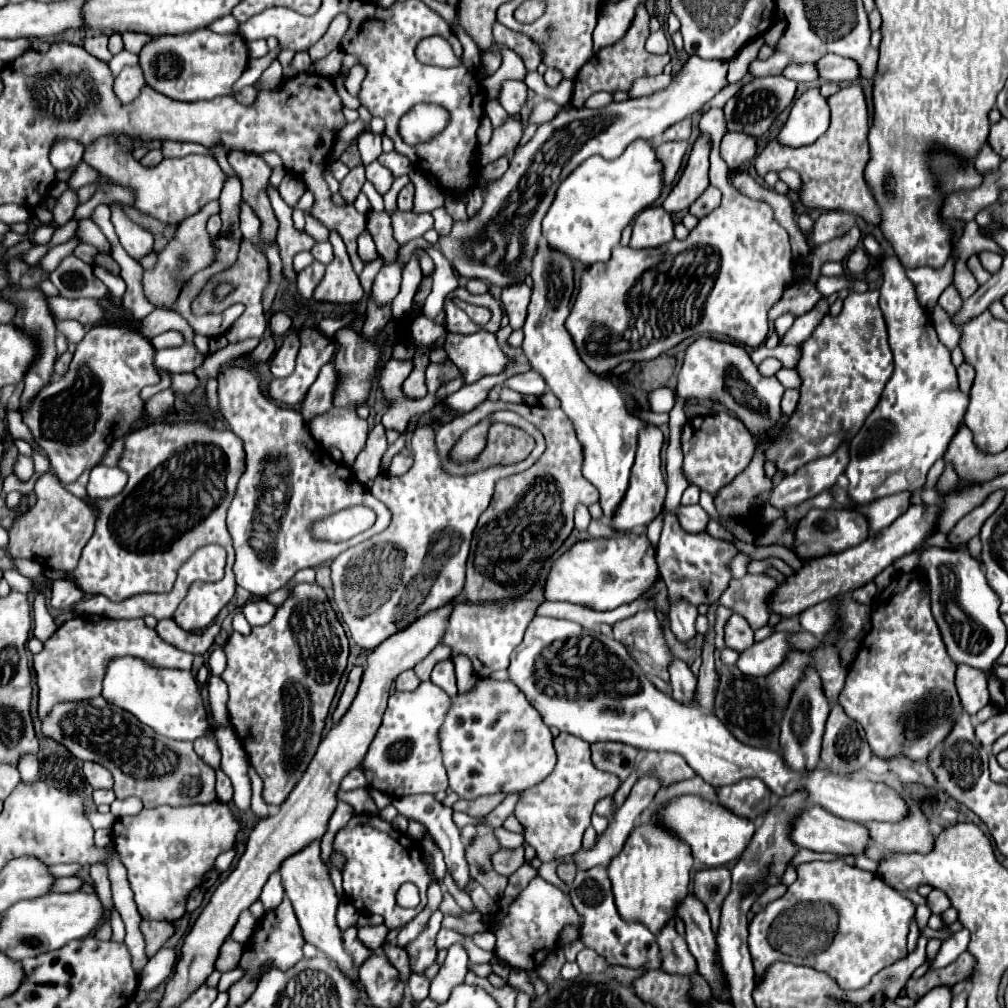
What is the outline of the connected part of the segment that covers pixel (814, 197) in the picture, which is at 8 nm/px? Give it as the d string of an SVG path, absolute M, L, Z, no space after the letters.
M859 86L841 88L839 94L833 94L829 100L831 108L831 124L829 130L813 144L801 148L781 146L777 140L771 140L757 156L755 169L759 177L764 178L764 170L772 168L791 168L801 176L799 200L805 208L815 210L841 210L841 212L855 212L867 224L879 224L879 206L871 200L871 192L863 180L863 168L869 160L869 144L867 144L867 130L869 130L869 116L863 90Z

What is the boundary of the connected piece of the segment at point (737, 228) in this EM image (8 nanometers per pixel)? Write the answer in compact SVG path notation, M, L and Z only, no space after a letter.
M709 108L699 122L699 130L711 138L709 181L710 185L722 192L721 206L715 208L709 216L701 218L701 222L685 240L673 240L651 250L617 246L609 262L591 264L583 272L581 290L565 322L565 328L571 334L581 360L593 374L607 374L627 360L653 360L685 338L701 334L723 334L739 344L757 348L767 336L769 308L781 298L783 290L795 278L789 236L775 222L771 206L763 200L751 200L743 196L729 180L728 167L719 152L721 138L727 132L723 110Z

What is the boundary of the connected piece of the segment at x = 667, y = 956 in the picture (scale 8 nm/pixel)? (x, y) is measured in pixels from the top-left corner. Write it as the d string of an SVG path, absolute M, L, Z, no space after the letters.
M675 918L657 934L657 944L663 956L663 970L671 974L693 974L697 970L695 958L687 950L687 942L675 930Z

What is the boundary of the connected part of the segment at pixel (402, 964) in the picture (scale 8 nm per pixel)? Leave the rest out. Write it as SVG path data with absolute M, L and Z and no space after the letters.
M384 944L382 948L389 962L399 970L401 980L407 982L409 976L411 976L411 964L409 964L409 954L407 954L407 950L394 944Z

